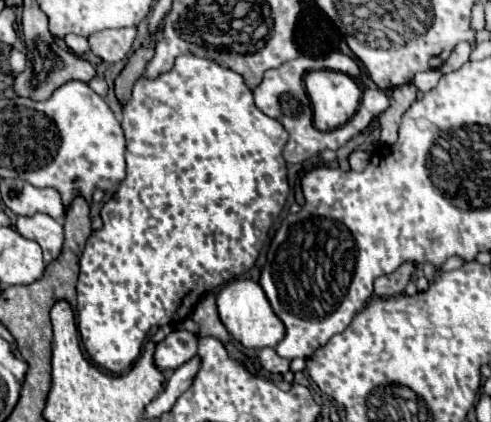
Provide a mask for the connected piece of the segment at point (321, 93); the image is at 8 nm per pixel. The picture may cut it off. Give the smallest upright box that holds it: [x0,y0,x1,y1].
[304,71,362,131]

